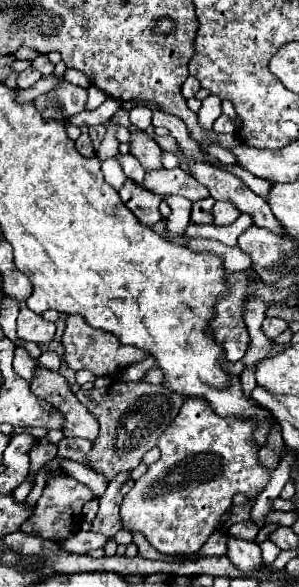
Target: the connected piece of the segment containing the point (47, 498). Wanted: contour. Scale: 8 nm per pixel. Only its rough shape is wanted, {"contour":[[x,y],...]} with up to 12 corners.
{"contour":[[61,469],[47,481],[25,533],[65,541],[93,491]]}

